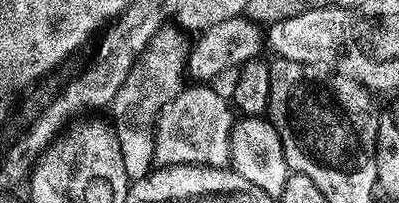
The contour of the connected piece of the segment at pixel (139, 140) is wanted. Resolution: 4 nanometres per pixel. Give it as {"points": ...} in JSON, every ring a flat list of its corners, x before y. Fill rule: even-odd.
{"points":[[165,30,156,34,134,62,123,86,119,88,109,112,113,114,112,129,121,147,126,176,130,181,149,174,155,158,155,125,165,104,184,89,188,67,188,45]]}

